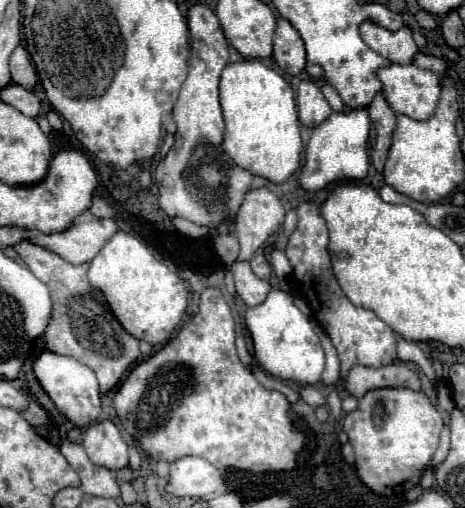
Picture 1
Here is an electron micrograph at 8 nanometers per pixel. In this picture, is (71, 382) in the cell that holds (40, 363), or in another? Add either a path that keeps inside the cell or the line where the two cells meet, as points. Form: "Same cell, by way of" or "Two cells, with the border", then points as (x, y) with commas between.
Same cell, by way of (70, 380)

